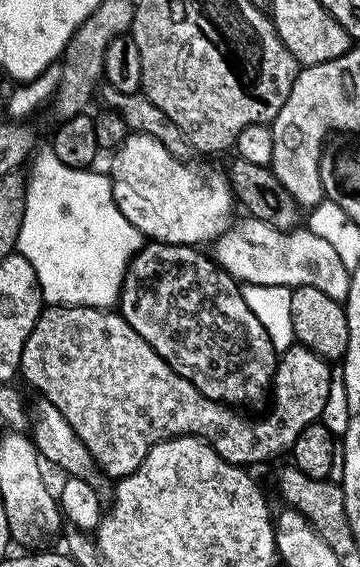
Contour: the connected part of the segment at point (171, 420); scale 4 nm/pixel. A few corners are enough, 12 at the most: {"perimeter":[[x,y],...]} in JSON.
{"perimeter":[[49,306],[19,372],[102,472],[199,436],[250,466],[325,412],[296,342],[254,424],[203,396],[116,311]]}

